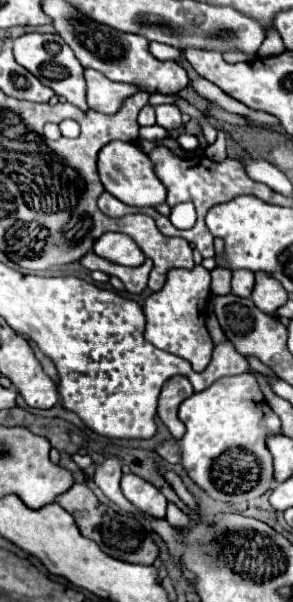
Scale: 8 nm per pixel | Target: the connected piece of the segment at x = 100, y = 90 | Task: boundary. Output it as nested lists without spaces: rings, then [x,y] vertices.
[[[86,69],[84,79],[88,85],[88,89],[86,89],[88,105],[90,105],[90,109],[94,109],[98,113],[114,115],[114,113],[118,113],[118,109],[124,105],[124,101],[128,97],[138,93],[138,89],[134,85],[108,81],[102,73],[98,73],[94,69]]]

